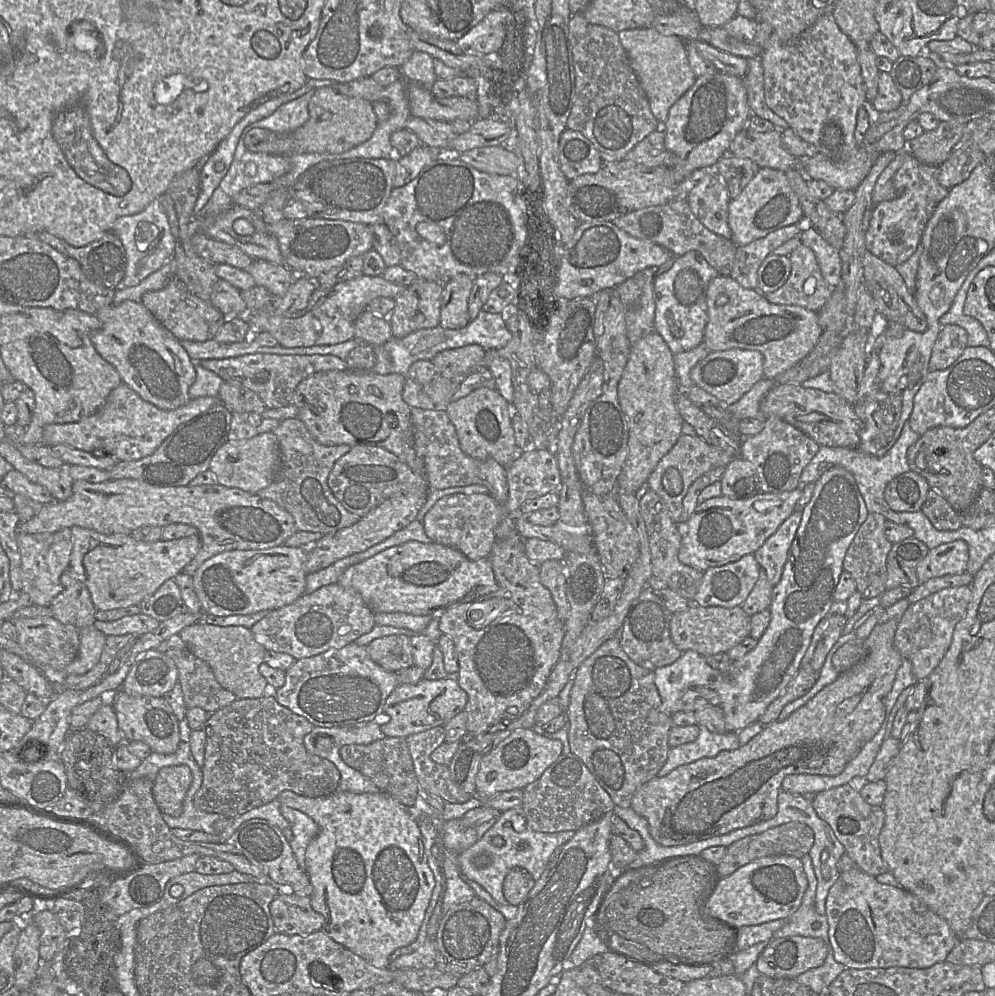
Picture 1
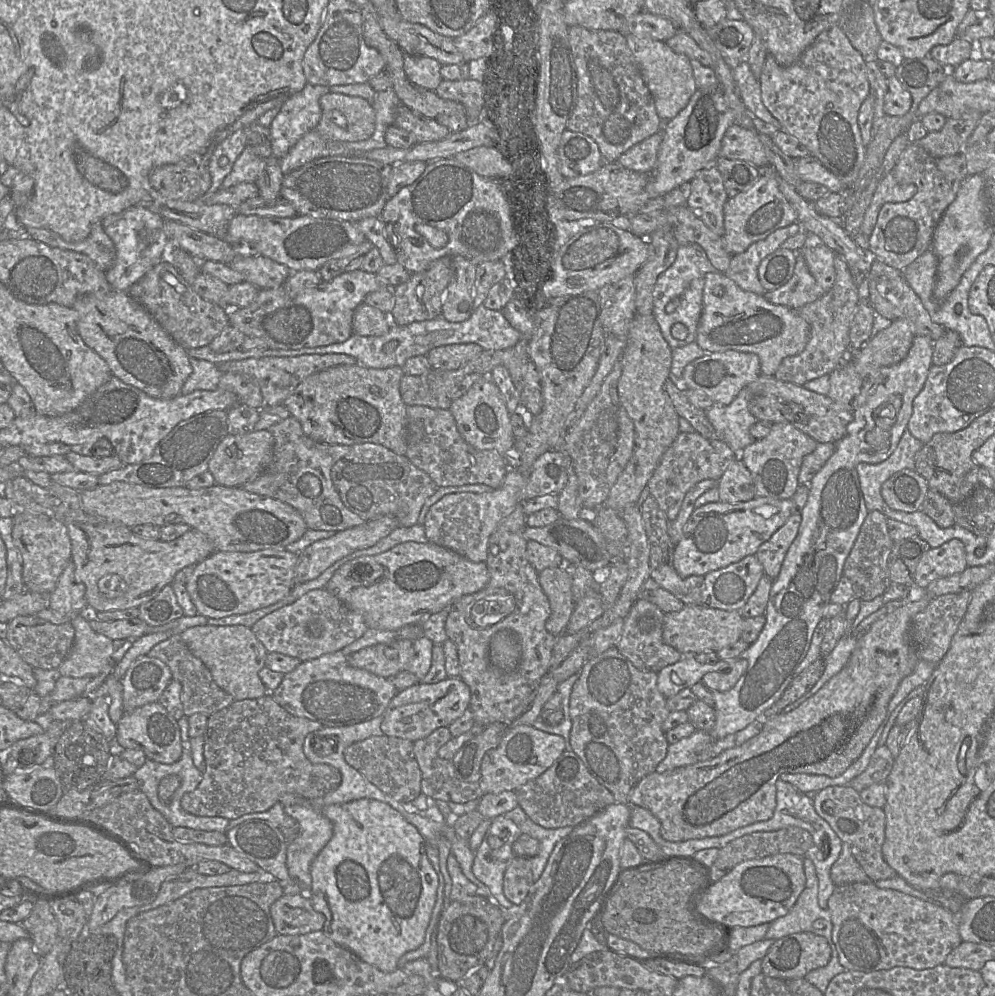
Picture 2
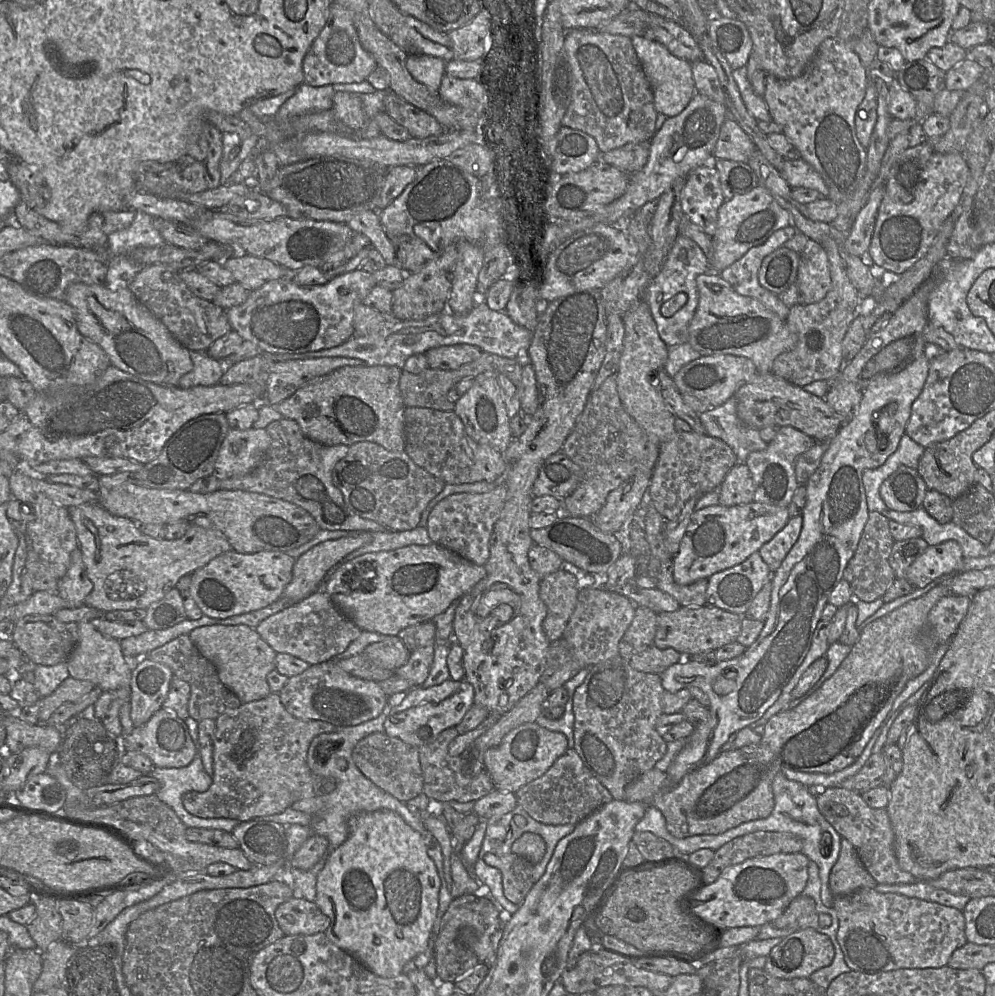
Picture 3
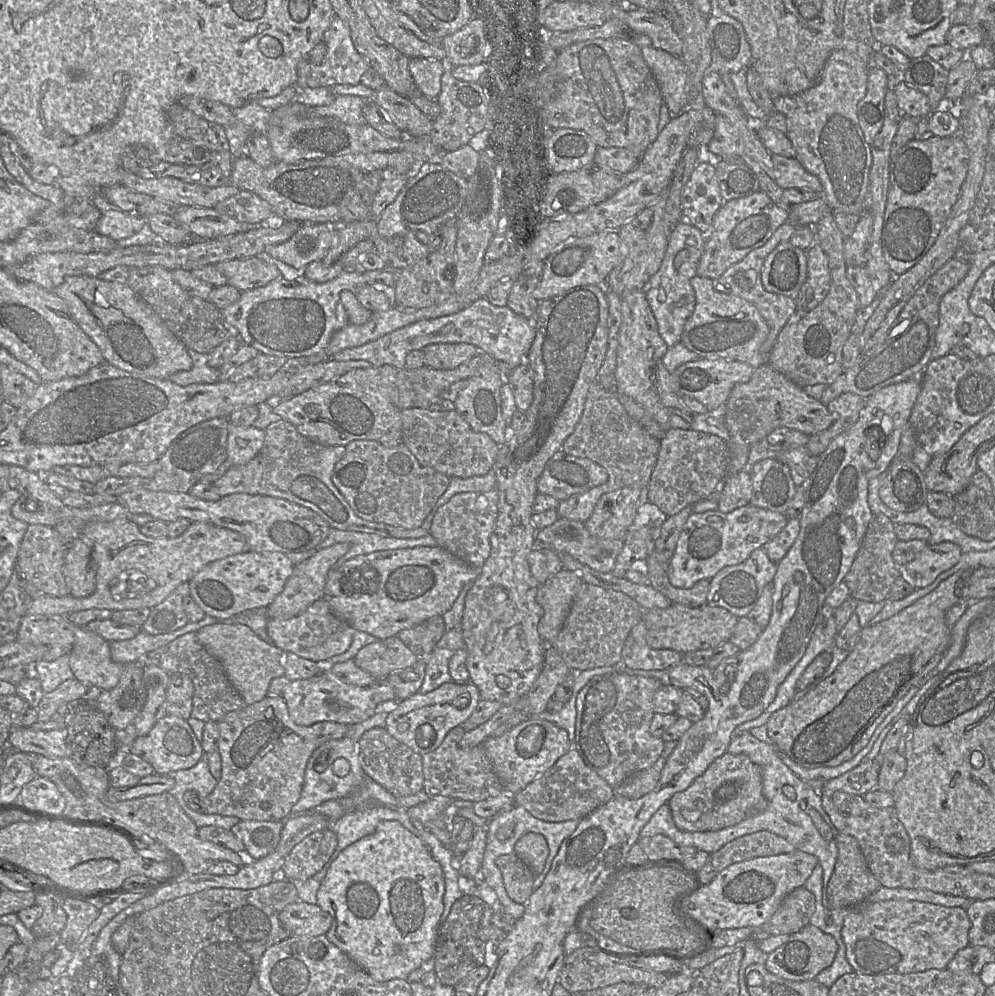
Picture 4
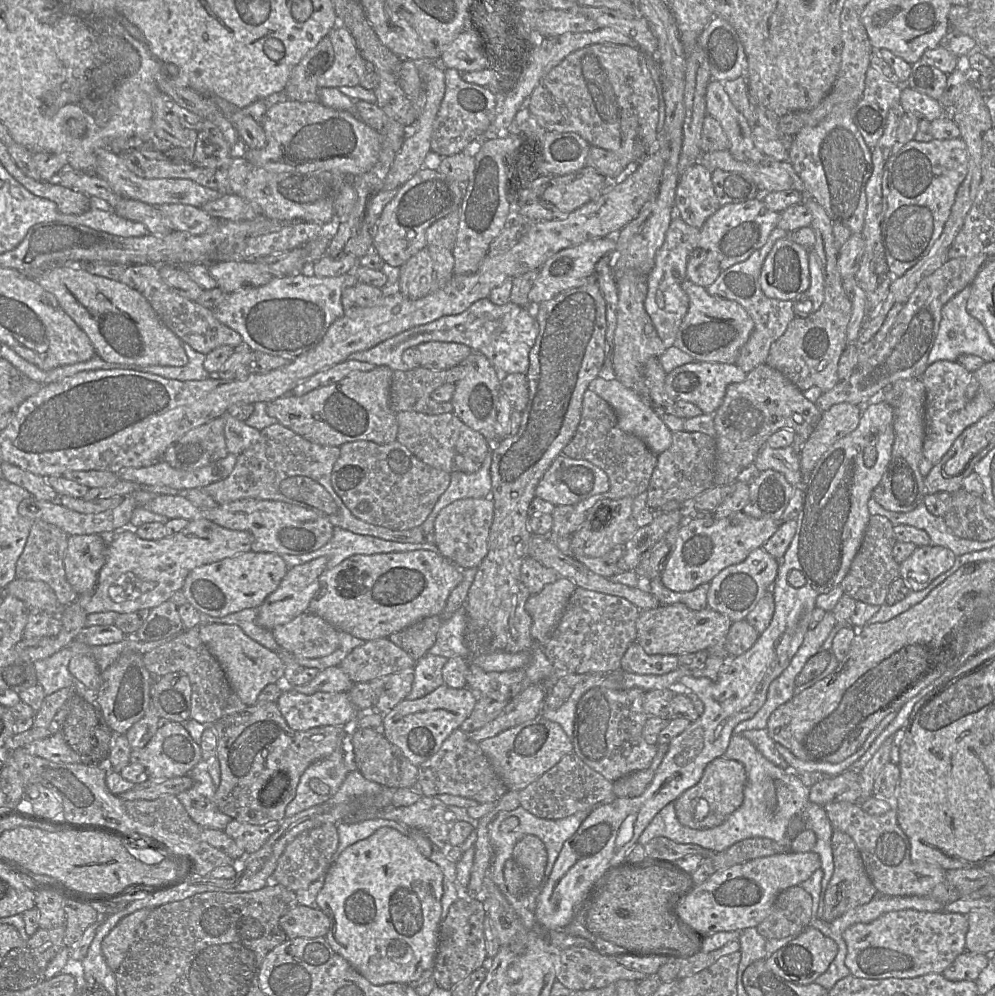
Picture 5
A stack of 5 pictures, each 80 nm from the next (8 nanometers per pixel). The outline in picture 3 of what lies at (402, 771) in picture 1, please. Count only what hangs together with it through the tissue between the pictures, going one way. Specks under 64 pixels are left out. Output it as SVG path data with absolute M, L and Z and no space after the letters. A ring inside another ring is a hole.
M385 732L372 733L356 744L352 758L364 776L399 801L406 803L423 792L423 772L418 748L397 737L390 737Z

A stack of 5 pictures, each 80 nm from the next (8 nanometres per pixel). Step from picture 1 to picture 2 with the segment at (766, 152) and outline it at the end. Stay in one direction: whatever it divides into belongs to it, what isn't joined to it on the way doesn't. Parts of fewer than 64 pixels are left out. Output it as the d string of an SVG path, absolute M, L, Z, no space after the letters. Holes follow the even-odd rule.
M736 123L726 130L719 156L747 161L759 169L764 169L769 165L758 133L754 129L748 129Z

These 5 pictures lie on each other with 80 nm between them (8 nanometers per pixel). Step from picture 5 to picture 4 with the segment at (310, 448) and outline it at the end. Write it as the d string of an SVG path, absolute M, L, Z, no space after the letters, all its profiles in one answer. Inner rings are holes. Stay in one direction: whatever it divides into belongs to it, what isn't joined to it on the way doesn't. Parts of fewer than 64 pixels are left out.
M280 419L265 429L264 444L258 454L243 465L230 467L213 484L213 490L224 497L235 493L282 498L309 508L331 528L377 534L392 538L420 538L428 531L421 527L405 529L367 521L357 516L332 482L336 463L344 456L345 446L322 445L302 436L294 425Z

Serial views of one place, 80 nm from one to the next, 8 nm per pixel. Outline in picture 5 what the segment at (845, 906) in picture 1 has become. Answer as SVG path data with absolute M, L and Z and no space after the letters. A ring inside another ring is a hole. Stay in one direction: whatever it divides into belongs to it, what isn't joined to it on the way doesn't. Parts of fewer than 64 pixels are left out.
M905 909L887 912L870 923L857 923L843 933L847 946L845 964L851 975L865 979L915 978L930 973L942 973L957 956L966 951L969 929L967 915L943 911Z

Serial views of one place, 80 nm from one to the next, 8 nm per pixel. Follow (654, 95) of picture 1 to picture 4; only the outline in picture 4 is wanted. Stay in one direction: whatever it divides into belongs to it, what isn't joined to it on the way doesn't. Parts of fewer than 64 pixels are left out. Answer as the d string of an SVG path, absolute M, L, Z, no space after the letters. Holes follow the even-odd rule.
M642 46L645 62L659 85L663 102L667 105L671 118L682 113L687 107L687 67L680 57L662 49Z

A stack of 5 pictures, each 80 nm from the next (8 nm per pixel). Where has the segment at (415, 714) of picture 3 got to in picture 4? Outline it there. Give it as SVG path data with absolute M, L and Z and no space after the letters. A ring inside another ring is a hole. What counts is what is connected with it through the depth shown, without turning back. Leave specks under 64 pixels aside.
M446 682L425 694L415 693L410 697L395 703L395 708L387 714L385 729L399 742L405 744L420 755L436 750L444 740L447 733L461 725L473 712L480 700L478 688L471 682Z

